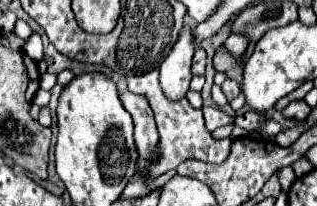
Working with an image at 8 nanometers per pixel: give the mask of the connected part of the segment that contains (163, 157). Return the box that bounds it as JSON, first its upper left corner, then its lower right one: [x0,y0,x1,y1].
[127,69,231,181]

